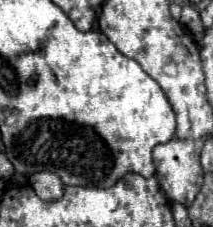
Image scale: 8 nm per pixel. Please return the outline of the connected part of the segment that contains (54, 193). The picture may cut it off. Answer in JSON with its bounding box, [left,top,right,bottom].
[26,171,64,201]

